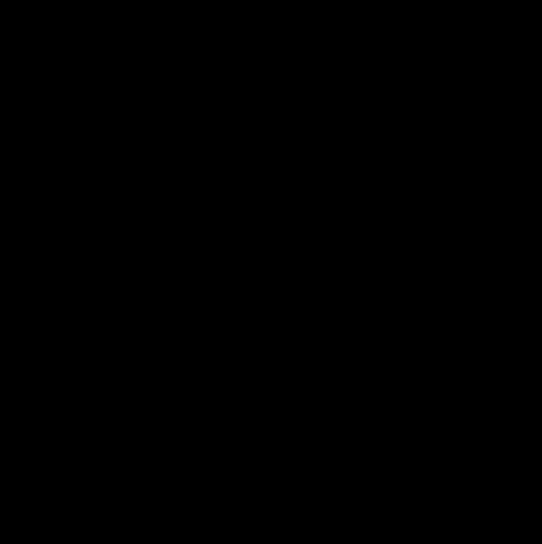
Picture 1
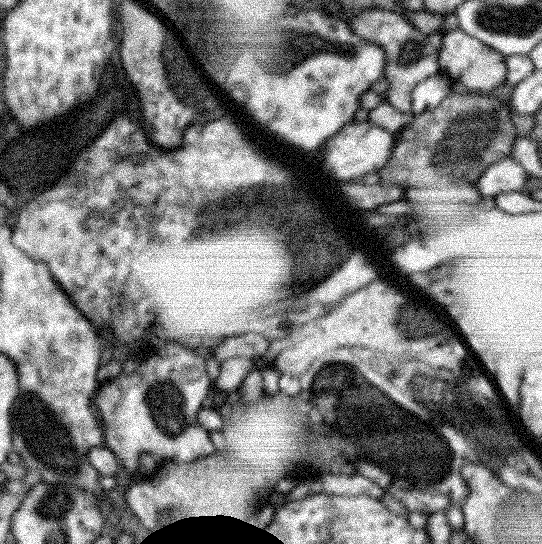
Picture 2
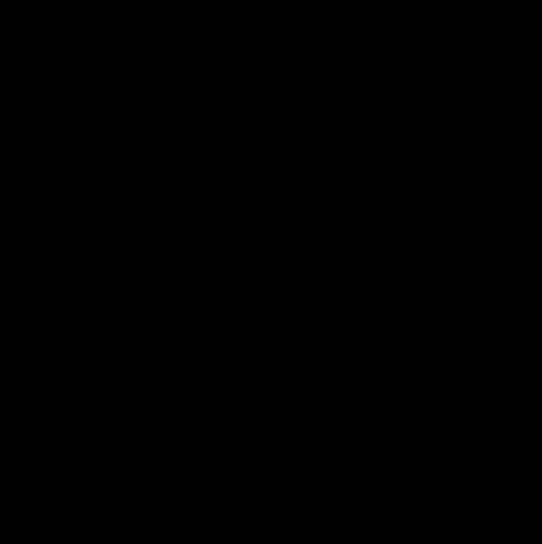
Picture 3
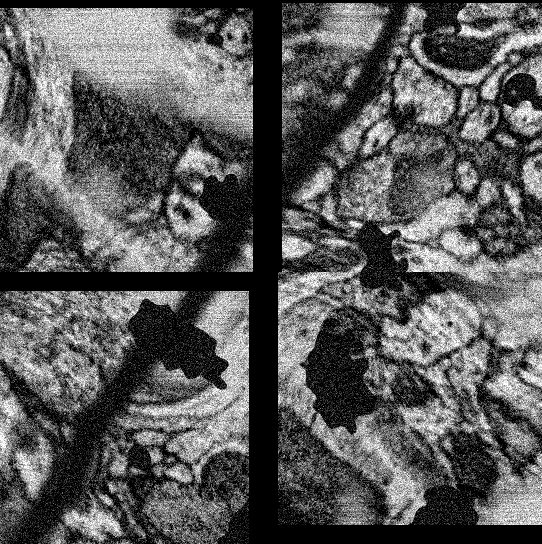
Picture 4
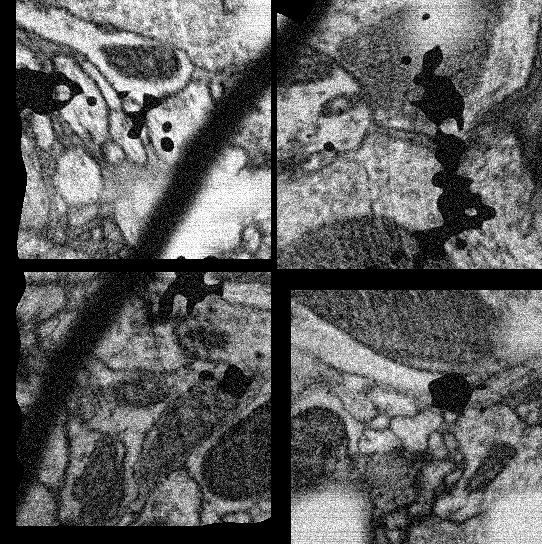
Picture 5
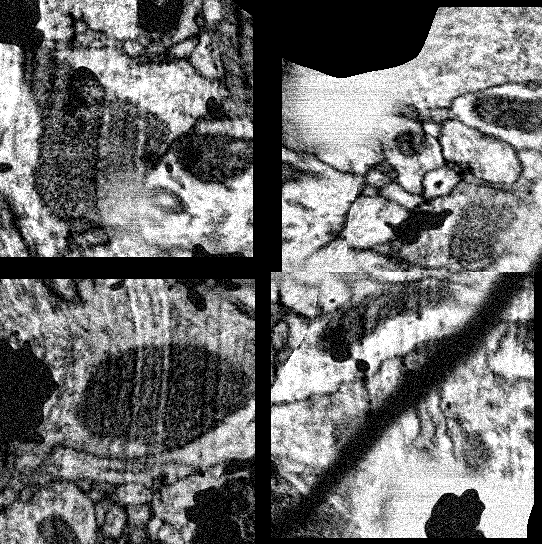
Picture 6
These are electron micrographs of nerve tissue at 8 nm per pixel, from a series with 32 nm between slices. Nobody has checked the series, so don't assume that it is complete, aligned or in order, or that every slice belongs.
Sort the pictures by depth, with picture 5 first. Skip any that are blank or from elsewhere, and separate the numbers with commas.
5, 4, 6, 2

